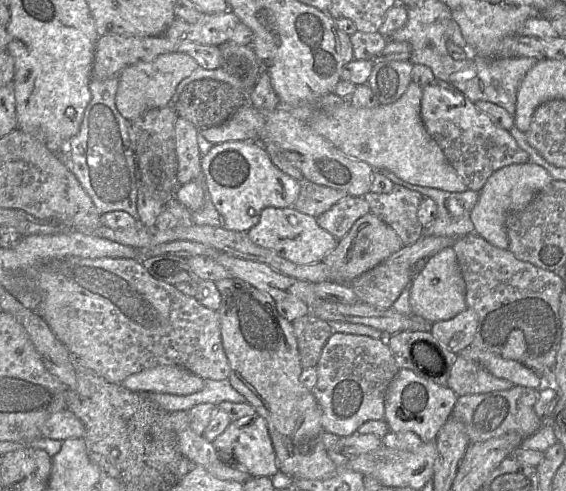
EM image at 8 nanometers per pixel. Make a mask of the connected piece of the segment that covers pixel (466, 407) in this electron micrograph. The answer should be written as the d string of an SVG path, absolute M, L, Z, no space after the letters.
M519 385L507 390L469 394L457 398L451 417L464 424L471 444L513 432L529 437L537 432L543 423L534 411L537 398L538 390Z

